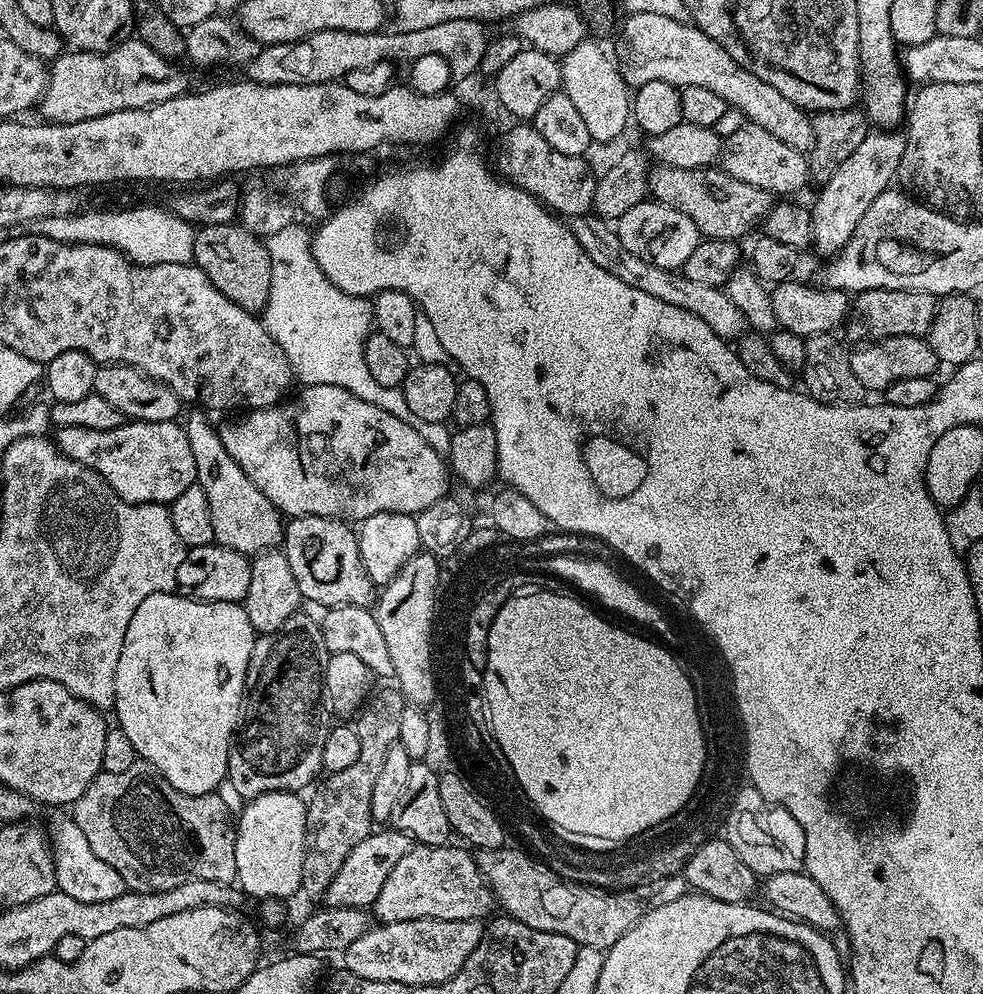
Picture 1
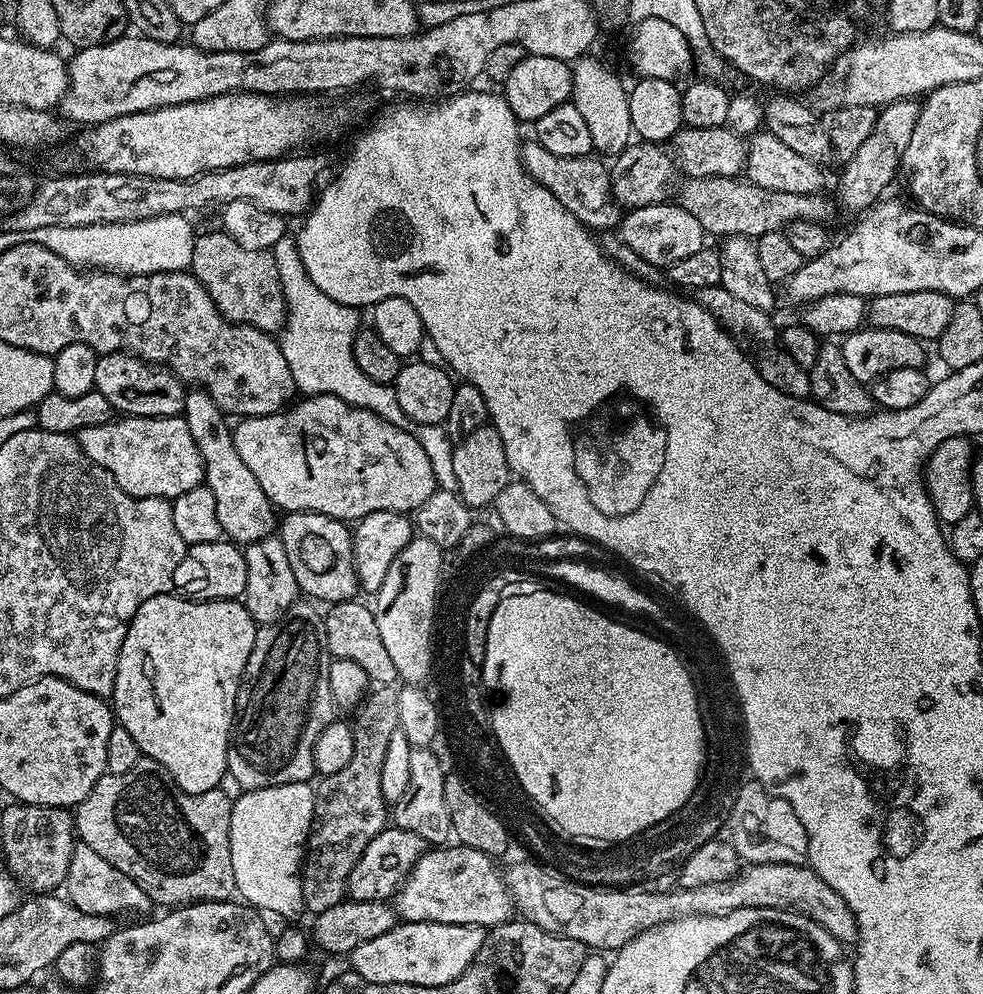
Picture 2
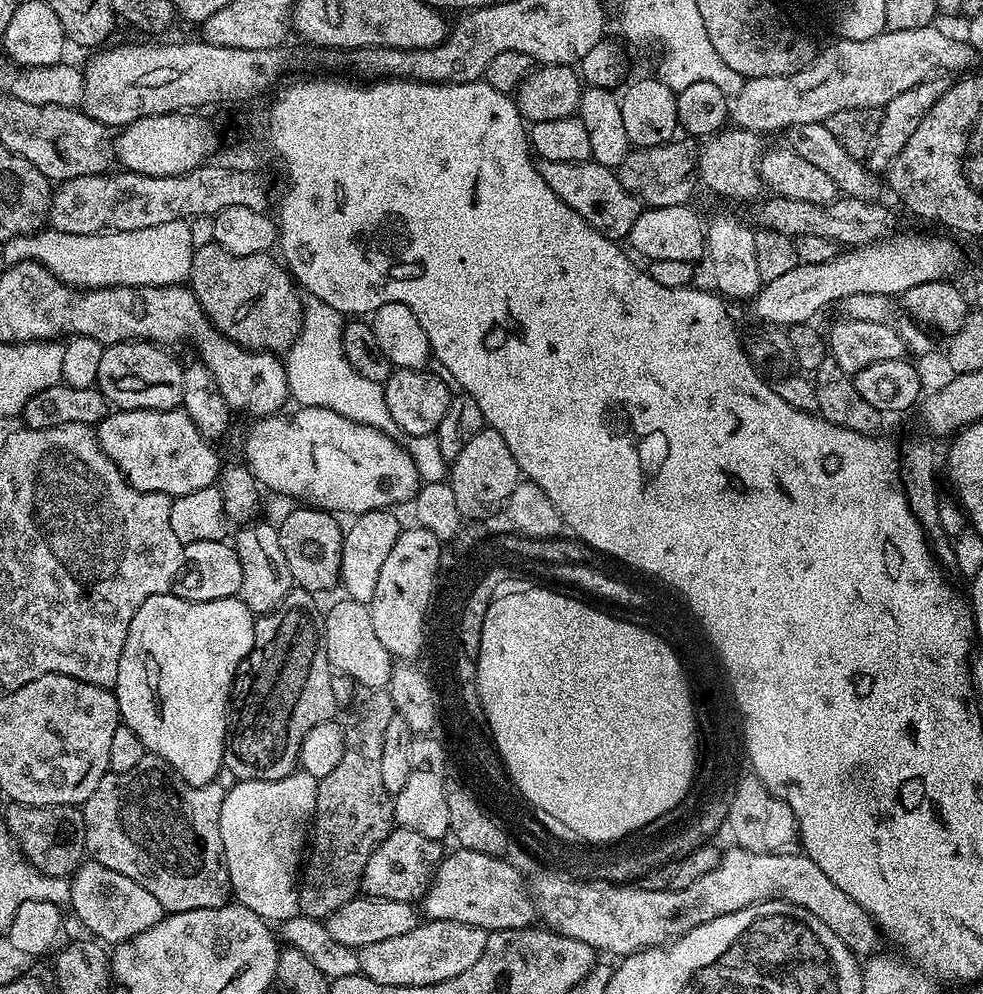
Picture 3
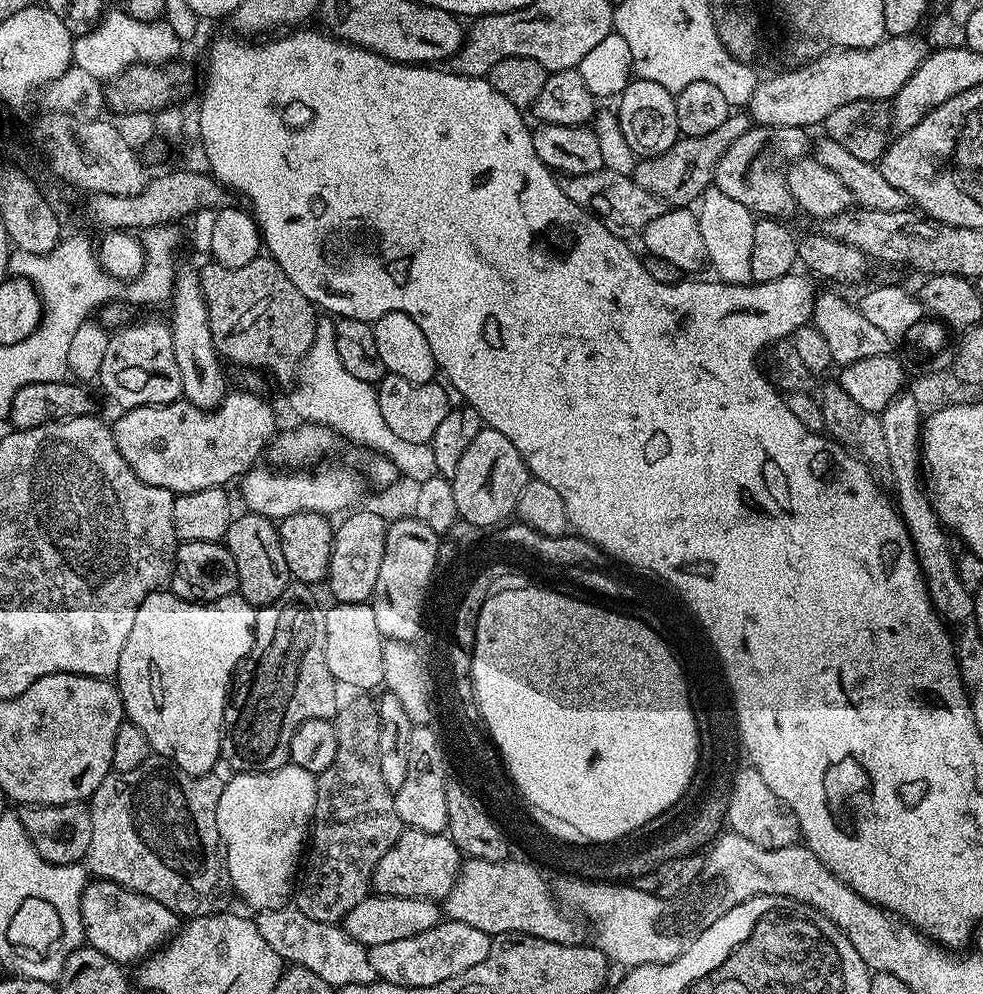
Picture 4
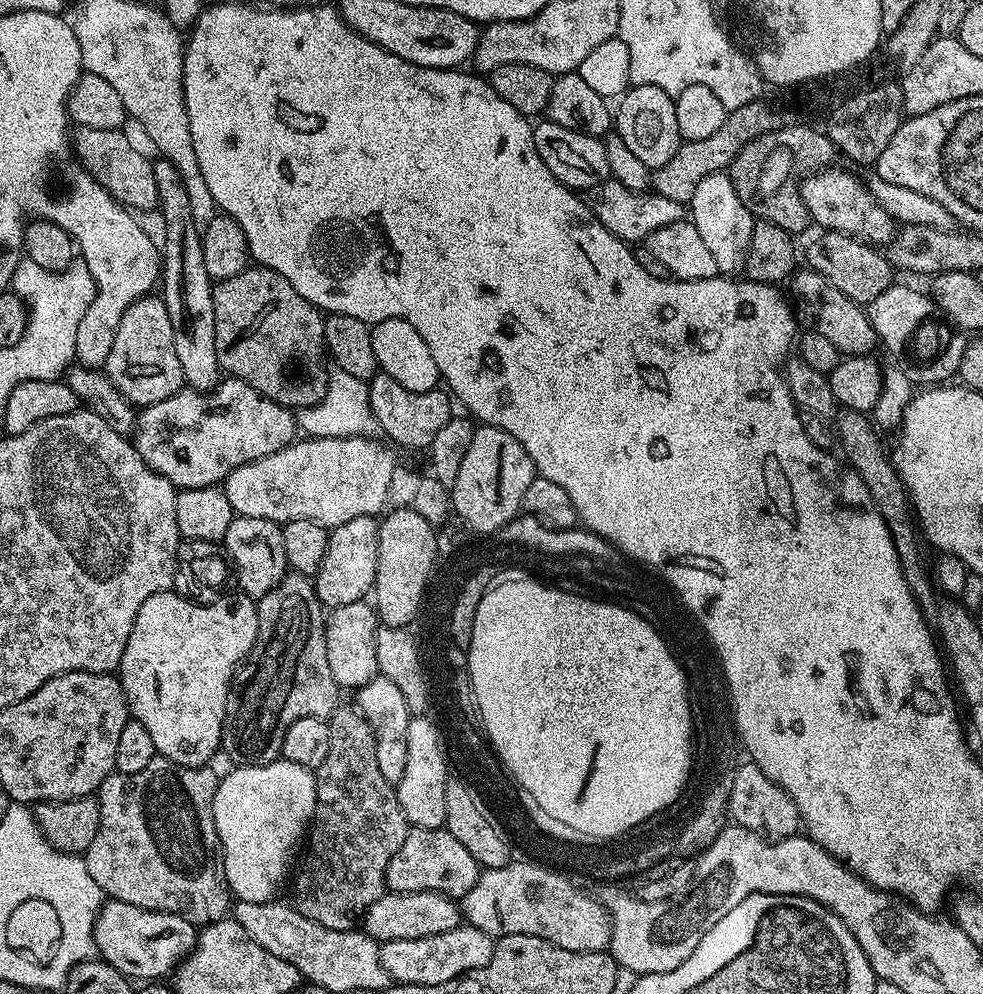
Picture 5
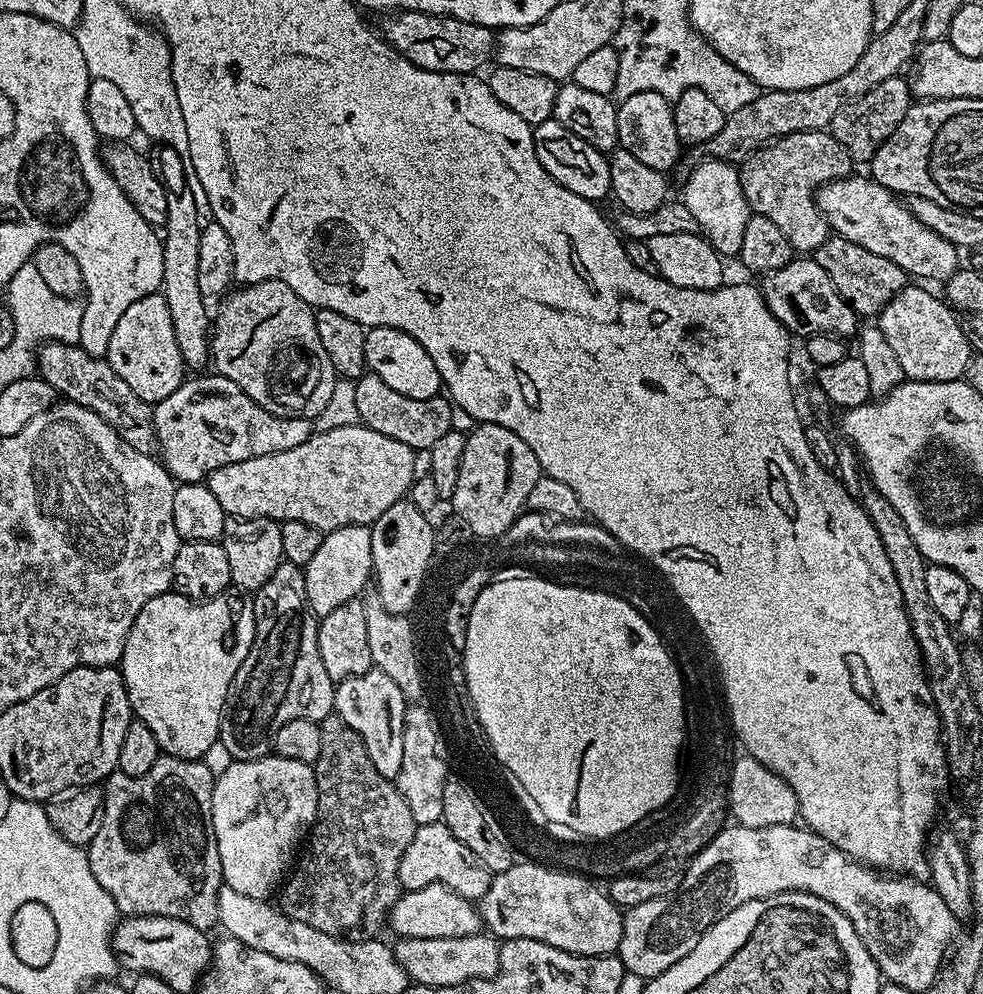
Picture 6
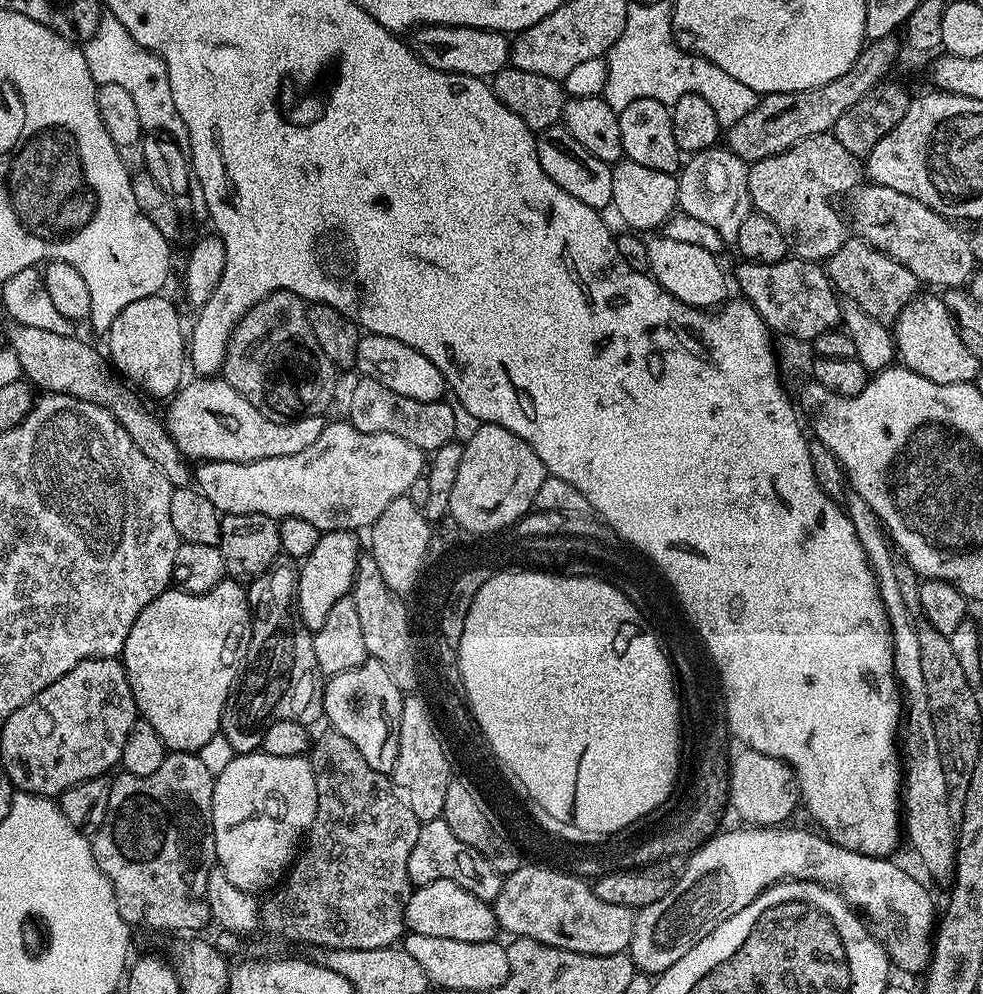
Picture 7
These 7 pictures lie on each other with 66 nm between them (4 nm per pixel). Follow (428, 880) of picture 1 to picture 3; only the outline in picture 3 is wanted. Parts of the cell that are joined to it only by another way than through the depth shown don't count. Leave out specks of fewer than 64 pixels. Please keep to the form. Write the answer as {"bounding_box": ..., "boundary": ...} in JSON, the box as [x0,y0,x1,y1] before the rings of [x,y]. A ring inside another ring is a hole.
{"bounding_box":[422,847,537,932],"boundary":[[[457,847],[441,859],[436,873],[428,884],[423,894],[422,912],[428,920],[449,920],[450,922],[466,922],[470,926],[487,928],[489,932],[497,932],[503,928],[530,928],[537,919],[536,906],[532,903],[529,885],[524,884],[520,872],[512,864],[507,864],[507,859],[491,856],[490,854],[478,854],[478,850],[466,850]]]}

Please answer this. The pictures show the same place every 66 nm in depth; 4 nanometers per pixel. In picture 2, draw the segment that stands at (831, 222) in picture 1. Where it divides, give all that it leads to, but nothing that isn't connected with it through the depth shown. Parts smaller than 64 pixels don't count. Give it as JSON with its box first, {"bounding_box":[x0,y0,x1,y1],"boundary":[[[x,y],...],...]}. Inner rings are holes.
{"bounding_box":[838,98,920,214],"boundary":[[[912,98],[907,100],[895,100],[893,104],[883,105],[883,107],[877,111],[874,130],[870,130],[866,142],[862,142],[862,146],[858,146],[858,154],[854,154],[843,165],[844,173],[840,176],[840,200],[838,199],[839,207],[843,209],[843,211],[845,208],[848,212],[863,214],[885,195],[884,188],[891,186],[892,179],[897,179],[900,163],[902,162],[902,154],[906,154],[906,146],[910,143],[910,134],[914,134],[914,126],[918,126],[919,113],[920,104]]]}

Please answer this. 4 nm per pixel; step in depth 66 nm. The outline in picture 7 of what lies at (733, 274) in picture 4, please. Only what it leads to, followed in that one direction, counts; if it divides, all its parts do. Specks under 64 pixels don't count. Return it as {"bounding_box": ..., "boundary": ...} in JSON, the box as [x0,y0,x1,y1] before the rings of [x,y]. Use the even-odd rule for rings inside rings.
{"bounding_box":[677,146,754,242],"boundary":[[[726,146],[697,152],[678,173],[677,198],[679,211],[714,226],[725,242],[734,242],[742,222],[754,211],[748,189],[749,165]]]}

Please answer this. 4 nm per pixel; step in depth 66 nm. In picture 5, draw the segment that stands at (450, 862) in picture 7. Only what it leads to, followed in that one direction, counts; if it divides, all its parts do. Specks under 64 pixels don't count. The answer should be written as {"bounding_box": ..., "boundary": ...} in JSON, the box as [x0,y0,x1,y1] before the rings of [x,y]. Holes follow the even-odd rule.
{"bounding_box":[384,827,481,898],"boundary":[[[409,827],[406,842],[402,842],[398,854],[394,854],[394,858],[390,858],[390,862],[386,866],[384,882],[389,892],[441,892],[443,896],[463,898],[470,890],[470,886],[474,886],[474,882],[478,882],[481,871],[480,863],[467,852],[466,846],[462,846],[462,842],[458,842],[458,838],[454,838],[454,834],[448,832],[447,828],[426,830],[425,828]]]}

